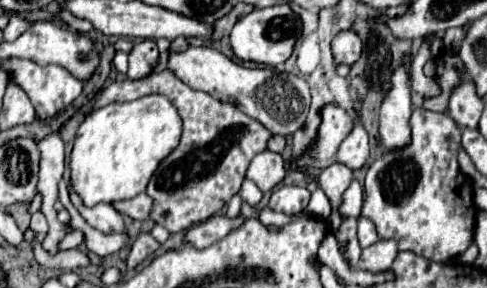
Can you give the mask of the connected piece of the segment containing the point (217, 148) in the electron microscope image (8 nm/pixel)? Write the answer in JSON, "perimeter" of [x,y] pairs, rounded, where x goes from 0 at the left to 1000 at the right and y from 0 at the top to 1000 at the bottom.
{"perimeter":[[[345,240],[308,253],[296,274],[259,274],[214,302],[193,378],[234,351],[271,351],[308,323],[341,330],[378,413],[370,503],[329,566],[329,587],[320,587],[300,656],[300,670],[316,691],[312,740],[370,740],[370,767],[337,767],[337,788],[349,809],[366,809],[448,740],[493,663],[513,559],[522,538],[550,517],[559,462],[538,427],[497,392],[485,365],[456,358],[419,316],[390,309]]]}

